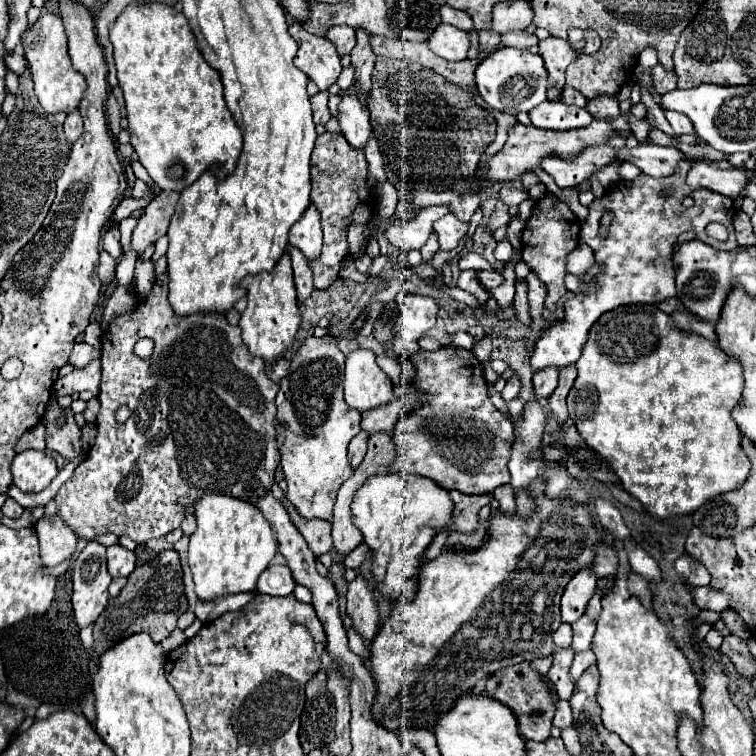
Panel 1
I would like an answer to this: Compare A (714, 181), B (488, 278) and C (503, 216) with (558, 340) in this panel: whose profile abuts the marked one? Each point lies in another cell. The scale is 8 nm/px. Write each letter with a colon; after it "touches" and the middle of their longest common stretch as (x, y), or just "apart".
A: touches (704, 188)
B: apart
C: apart

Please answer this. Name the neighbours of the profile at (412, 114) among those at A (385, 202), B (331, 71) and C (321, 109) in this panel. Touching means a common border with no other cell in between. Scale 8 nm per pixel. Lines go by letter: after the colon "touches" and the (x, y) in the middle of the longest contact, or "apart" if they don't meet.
A: touches (393, 185)
B: apart
C: apart

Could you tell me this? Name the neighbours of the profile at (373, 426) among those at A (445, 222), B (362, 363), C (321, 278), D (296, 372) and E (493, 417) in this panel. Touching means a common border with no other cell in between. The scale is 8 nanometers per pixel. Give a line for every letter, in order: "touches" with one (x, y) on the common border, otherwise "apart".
A: apart
B: touches (377, 407)
C: apart
D: touches (360, 422)
E: touches (398, 420)

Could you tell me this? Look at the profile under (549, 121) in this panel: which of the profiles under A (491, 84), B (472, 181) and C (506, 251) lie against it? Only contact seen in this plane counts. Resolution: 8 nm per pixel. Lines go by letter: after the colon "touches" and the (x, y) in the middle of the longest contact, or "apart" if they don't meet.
A: touches (537, 106)
B: touches (561, 130)
C: apart

